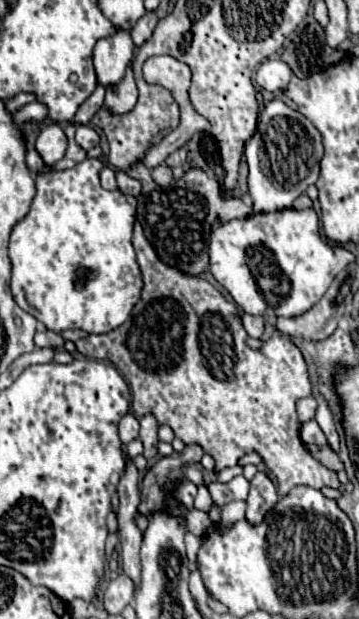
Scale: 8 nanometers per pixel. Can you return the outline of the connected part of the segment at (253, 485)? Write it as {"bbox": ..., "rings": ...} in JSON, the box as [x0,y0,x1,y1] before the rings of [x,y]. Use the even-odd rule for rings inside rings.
{"bbox":[246,471,278,523],"rings":[[[258,471],[254,475],[254,479],[250,481],[250,495],[246,499],[248,509],[246,509],[246,519],[250,523],[260,523],[260,519],[264,519],[264,515],[268,513],[268,507],[272,507],[272,503],[276,503],[278,493],[274,483],[270,481],[270,477],[262,471]]]}

